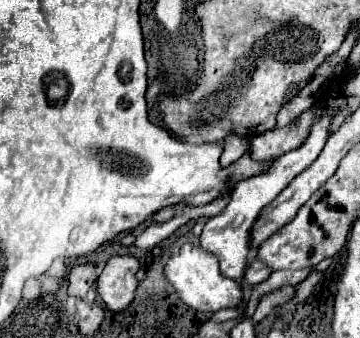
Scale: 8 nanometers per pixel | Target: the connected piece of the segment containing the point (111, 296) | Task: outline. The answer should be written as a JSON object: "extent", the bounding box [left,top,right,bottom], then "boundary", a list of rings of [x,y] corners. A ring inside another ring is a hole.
{"extent":[98,256,140,312],"boundary":[[[112,256],[102,274],[98,276],[98,294],[104,300],[106,308],[112,312],[124,310],[132,298],[134,290],[138,286],[136,272],[140,270],[140,262],[134,256]]]}

